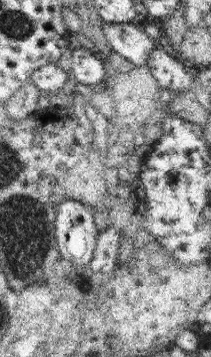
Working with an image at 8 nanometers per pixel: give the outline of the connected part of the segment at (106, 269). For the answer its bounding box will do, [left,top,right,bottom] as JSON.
[89,225,121,275]

